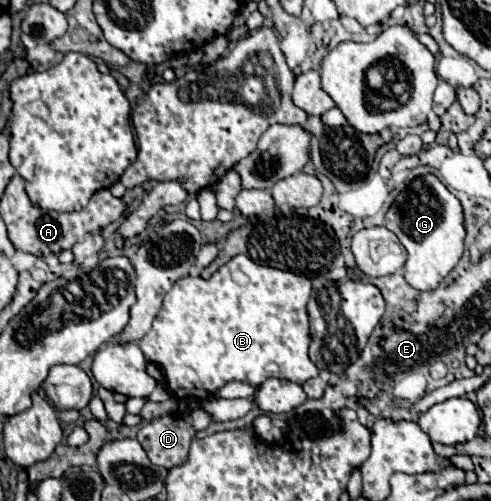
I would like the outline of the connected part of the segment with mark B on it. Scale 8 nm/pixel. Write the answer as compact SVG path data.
M233 256L209 280L201 276L187 276L167 292L159 316L153 320L151 330L137 342L145 358L161 368L167 388L177 400L207 400L217 394L227 382L239 380L251 386L267 378L289 380L303 384L319 374L317 366L309 360L309 316L307 302L311 296L311 282L305 276L277 270L271 266L255 264L249 256Z

